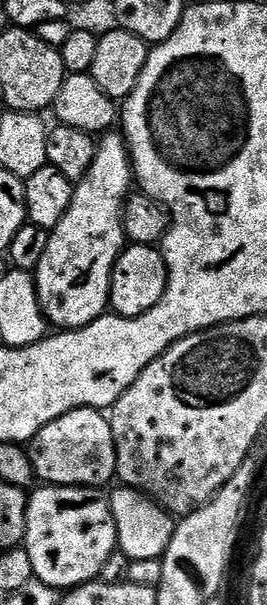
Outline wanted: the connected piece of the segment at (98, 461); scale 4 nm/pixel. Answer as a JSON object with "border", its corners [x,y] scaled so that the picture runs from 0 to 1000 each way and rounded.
{"border":[[[288,674],[195,698],[180,698],[112,729],[105,745],[131,788],[172,803],[367,810],[378,808],[378,800],[404,798],[412,792],[423,795],[442,777],[408,693],[360,674]]]}

